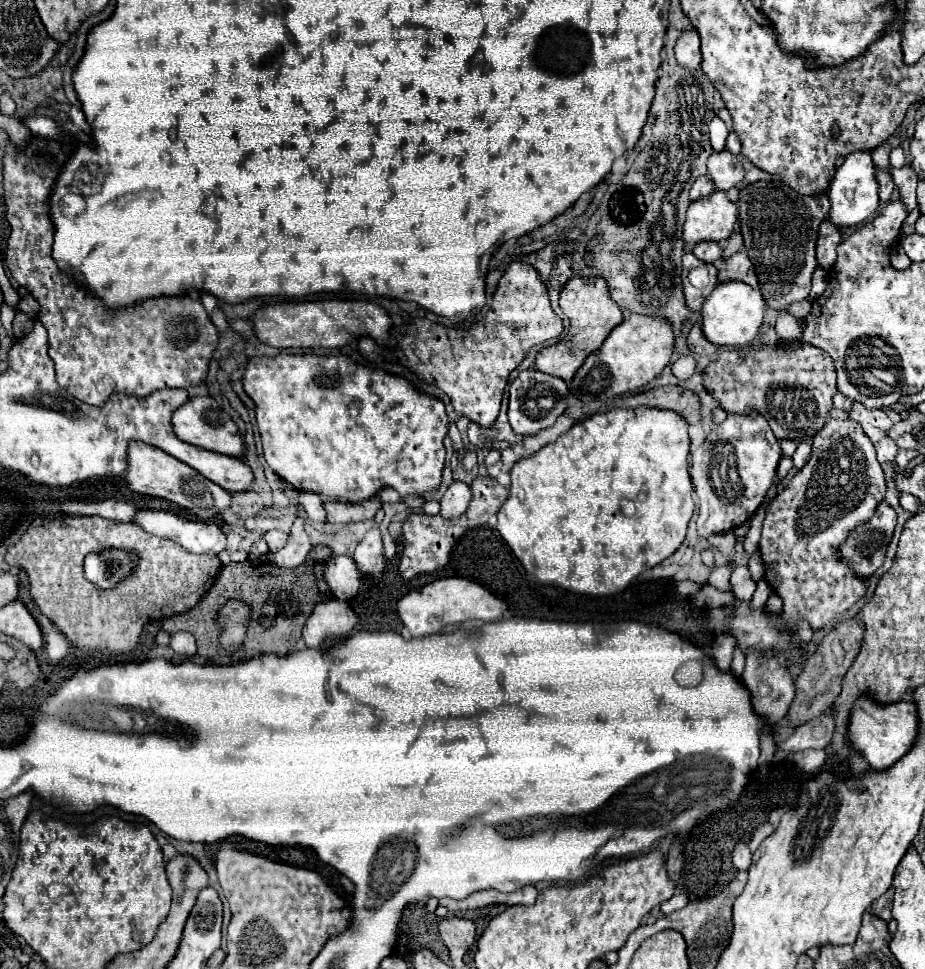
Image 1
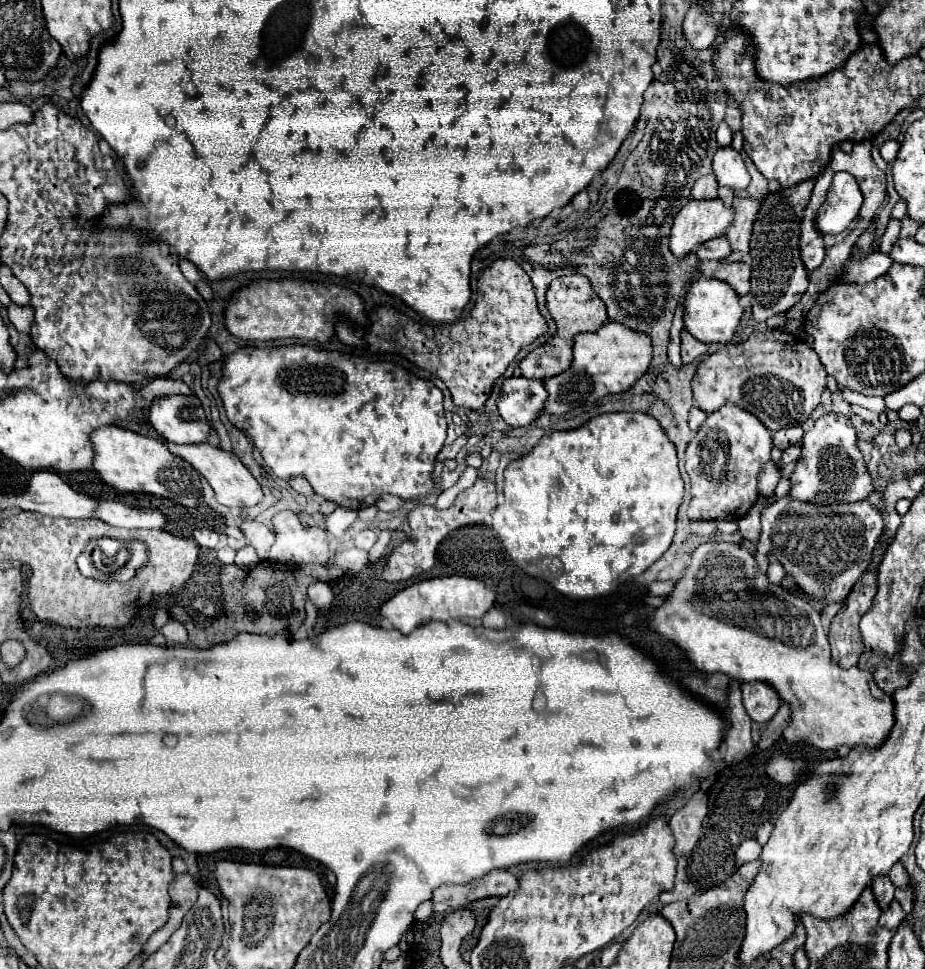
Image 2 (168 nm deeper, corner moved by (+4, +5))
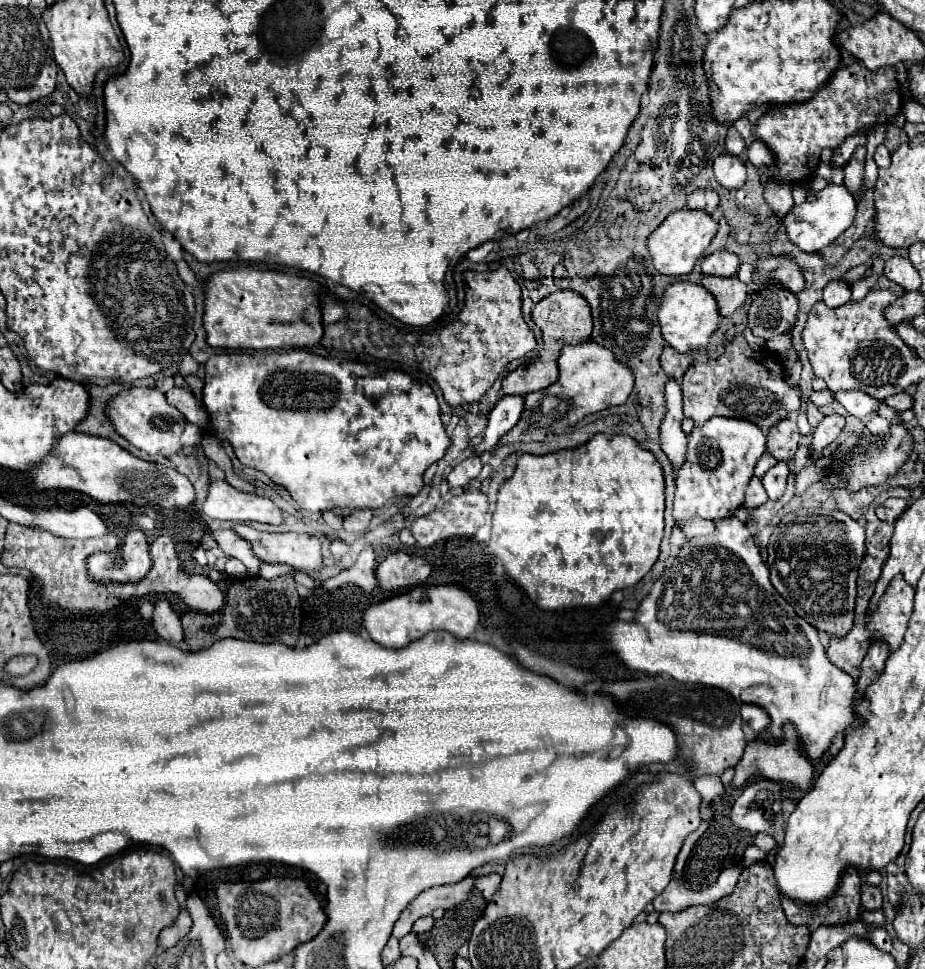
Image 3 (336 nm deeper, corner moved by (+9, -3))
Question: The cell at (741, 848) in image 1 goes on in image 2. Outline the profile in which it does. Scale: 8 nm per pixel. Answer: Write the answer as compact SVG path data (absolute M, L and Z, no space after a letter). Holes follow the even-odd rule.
M746 839L740 843L738 851L736 851L736 865L744 865L748 861L756 861L760 857L762 845L756 843L756 839Z

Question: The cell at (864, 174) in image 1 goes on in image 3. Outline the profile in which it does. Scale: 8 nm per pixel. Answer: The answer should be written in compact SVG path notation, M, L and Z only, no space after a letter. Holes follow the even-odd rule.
M827 185L819 193L809 191L807 199L809 201L805 201L803 205L795 205L791 215L787 215L783 221L787 225L789 239L801 251L819 251L819 249L831 245L845 229L849 229L853 225L855 213L857 213L857 201L843 185Z

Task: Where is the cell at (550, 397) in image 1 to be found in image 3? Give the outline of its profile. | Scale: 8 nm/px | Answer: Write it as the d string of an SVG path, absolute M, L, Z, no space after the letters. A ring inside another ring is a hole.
M503 395L497 401L497 405L489 413L489 423L487 423L483 441L475 447L478 455L487 449L493 449L497 445L497 441L517 425L517 421L523 413L523 407L525 407L525 401L521 395Z

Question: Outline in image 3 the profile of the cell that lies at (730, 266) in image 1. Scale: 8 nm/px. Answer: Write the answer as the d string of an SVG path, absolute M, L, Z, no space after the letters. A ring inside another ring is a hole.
M705 275L701 279L701 285L715 295L719 303L719 313L723 317L731 317L735 309L747 299L747 285L739 281L739 277L717 277L717 275Z

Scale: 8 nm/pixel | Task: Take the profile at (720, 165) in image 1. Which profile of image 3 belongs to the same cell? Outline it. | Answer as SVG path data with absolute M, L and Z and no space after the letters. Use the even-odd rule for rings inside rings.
M729 153L719 155L713 163L713 171L719 185L723 185L729 191L741 189L745 185L745 165L741 157L735 157Z

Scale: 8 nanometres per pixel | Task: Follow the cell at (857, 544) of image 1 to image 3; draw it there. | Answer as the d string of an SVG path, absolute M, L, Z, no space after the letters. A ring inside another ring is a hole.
M803 507L783 515L767 551L771 583L795 613L815 629L837 637L845 635L853 623L857 573L865 555L865 527L839 509Z

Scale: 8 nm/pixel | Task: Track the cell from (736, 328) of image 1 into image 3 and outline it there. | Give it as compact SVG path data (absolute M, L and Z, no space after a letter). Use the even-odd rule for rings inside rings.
M677 281L671 287L667 287L661 311L659 311L659 323L663 331L663 339L677 351L687 353L689 349L703 349L709 345L713 339L715 331L719 329L719 307L715 297L703 289L697 283L687 283L687 281Z

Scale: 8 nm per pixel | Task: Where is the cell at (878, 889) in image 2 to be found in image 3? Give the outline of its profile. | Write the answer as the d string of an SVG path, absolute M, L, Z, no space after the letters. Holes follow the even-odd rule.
M863 883L861 885L861 903L867 911L877 911L881 909L883 905L883 895L881 895L881 889L875 887L875 885L869 885L869 883Z

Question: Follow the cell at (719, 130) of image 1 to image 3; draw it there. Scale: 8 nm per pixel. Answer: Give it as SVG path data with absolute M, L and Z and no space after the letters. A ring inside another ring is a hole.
M729 127L727 139L725 139L725 149L731 155L743 155L743 151L745 151L745 141L741 139L741 135L737 133L735 127Z

